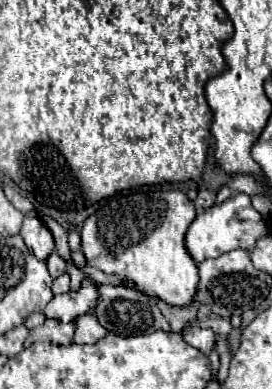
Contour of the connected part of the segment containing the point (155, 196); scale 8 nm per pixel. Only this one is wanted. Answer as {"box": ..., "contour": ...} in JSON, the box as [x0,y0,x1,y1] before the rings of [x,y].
{"box":[81,187,199,307],"contour":[[[139,187],[129,189],[113,195],[111,199],[103,201],[103,205],[85,219],[81,229],[81,249],[85,261],[91,267],[101,269],[107,275],[119,275],[123,281],[131,281],[137,291],[157,297],[171,307],[187,307],[195,299],[197,283],[199,283],[199,269],[193,257],[185,247],[185,233],[195,219],[195,205],[183,191],[165,191],[165,189],[151,189]]]}

